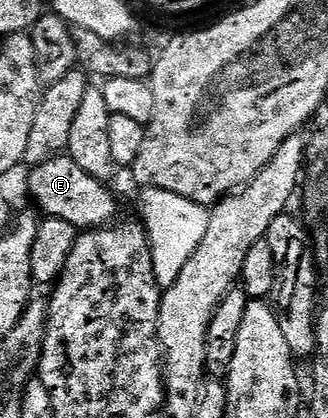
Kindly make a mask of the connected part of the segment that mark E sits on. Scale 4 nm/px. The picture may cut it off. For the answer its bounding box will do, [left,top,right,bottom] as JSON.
[30,154,118,230]

